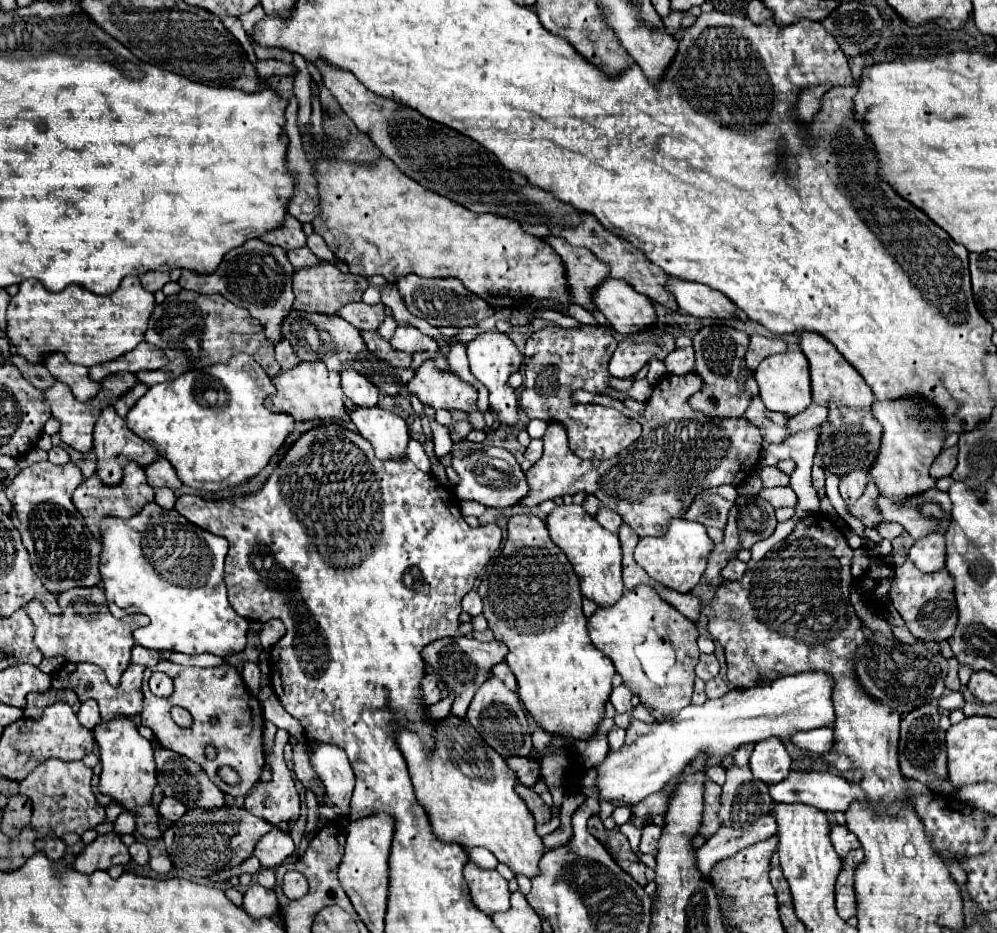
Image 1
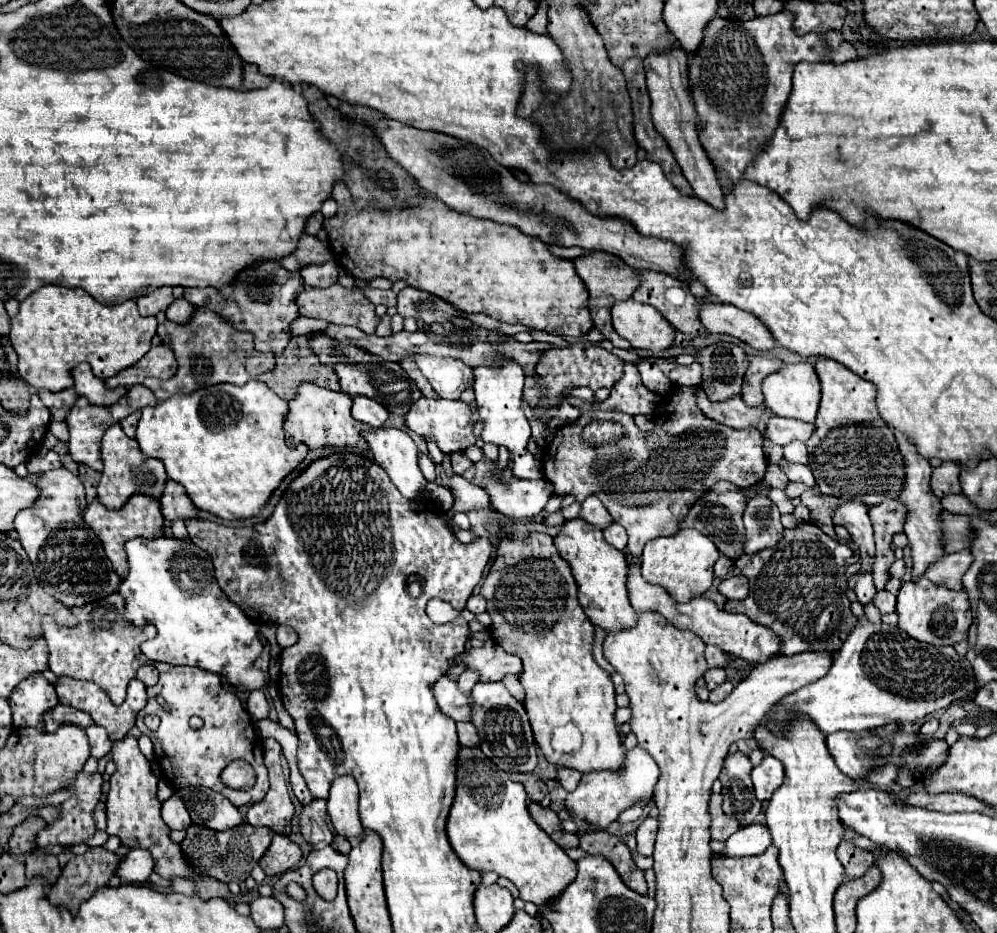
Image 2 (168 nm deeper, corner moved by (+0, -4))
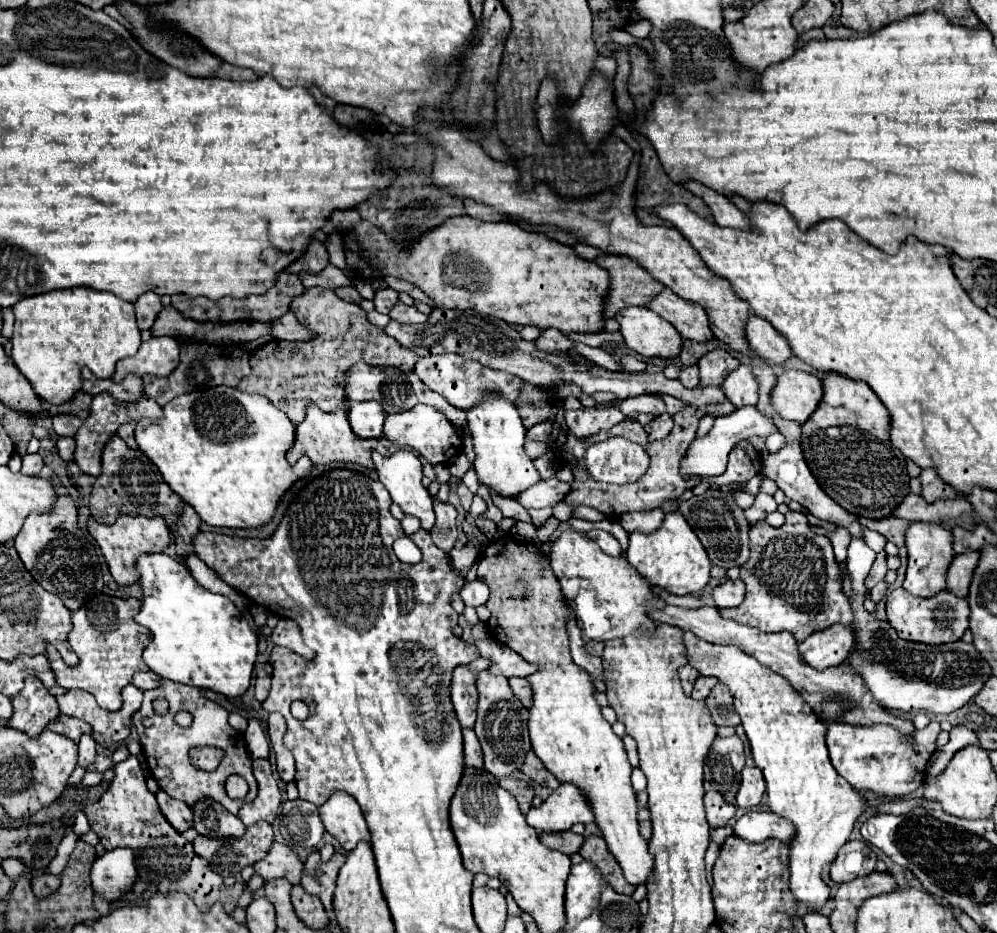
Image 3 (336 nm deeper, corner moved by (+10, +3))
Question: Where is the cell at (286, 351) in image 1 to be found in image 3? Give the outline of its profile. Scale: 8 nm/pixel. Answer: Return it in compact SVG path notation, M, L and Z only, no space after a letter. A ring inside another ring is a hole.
M308 288L302 296L294 298L290 310L300 324L312 328L316 334L306 342L284 342L284 344L264 344L250 352L250 376L242 378L236 386L242 392L266 396L278 410L282 410L294 424L306 418L306 404L314 402L324 412L334 412L338 404L348 412L344 388L346 372L356 362L366 362L372 366L394 366L402 372L412 372L418 362L418 354L402 348L394 338L386 336L384 330L372 326L366 320L366 312L350 302L340 300L332 290Z

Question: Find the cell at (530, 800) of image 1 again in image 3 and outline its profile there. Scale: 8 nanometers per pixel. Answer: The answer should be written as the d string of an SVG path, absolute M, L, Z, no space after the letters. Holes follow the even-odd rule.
M558 832L558 834L540 834L540 840L544 846L564 852L564 854L576 854L584 842L584 836L578 836L574 832Z

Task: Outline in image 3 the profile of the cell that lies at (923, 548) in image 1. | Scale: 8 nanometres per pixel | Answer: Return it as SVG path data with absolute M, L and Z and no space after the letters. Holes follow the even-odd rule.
M968 552L960 554L952 560L948 568L948 590L954 592L956 596L968 598L968 586L970 586L970 576L974 574L974 568L978 564L980 552Z

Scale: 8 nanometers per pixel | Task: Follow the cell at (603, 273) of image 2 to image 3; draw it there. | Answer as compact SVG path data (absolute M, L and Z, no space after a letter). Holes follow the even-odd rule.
M600 256L596 262L610 272L610 292L606 298L606 318L618 314L618 310L628 306L648 308L648 302L666 288L634 260L626 256Z

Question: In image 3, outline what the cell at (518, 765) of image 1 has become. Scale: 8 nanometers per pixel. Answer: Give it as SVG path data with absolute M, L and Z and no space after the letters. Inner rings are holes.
M502 778L500 780L500 786L504 790L508 790L510 794L514 794L516 802L520 804L520 810L522 814L526 814L530 808L532 808L532 798L534 798L534 790L522 782L522 780L514 780L514 778Z

